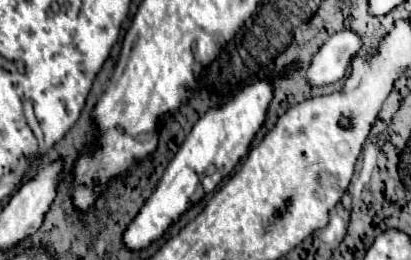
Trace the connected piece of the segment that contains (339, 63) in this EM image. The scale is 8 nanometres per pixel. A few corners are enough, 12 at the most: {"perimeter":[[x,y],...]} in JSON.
{"perimeter":[[354,31],[334,33],[312,57],[312,87],[346,77],[360,49]]}

